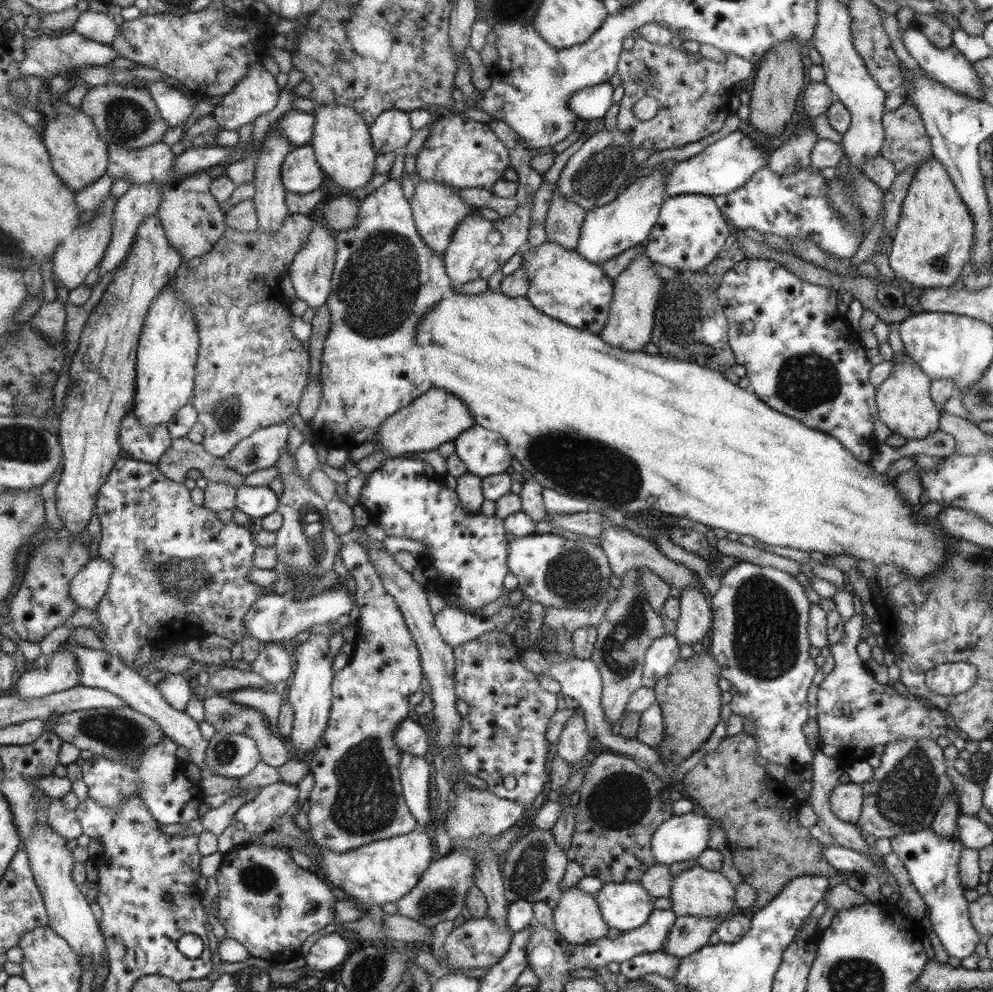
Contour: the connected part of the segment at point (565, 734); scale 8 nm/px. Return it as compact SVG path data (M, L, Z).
M578 710L563 727L561 735L554 745L554 752L570 765L577 764L590 750L588 729L585 728L584 716Z

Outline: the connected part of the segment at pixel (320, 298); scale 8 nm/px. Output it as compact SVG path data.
M311 214L312 230L309 231L307 240L302 244L301 250L292 258L289 265L289 280L294 288L296 298L303 300L305 304L316 311L328 298L332 290L332 274L336 262L335 245L336 238L329 234L325 226L317 222L316 215Z

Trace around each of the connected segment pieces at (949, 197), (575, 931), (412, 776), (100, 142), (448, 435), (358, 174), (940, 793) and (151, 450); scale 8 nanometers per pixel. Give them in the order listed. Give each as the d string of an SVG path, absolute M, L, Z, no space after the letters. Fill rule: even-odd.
M931 156L915 169L902 200L896 230L890 240L889 268L893 270L896 277L910 282L919 290L950 287L951 282L955 281L953 278L961 272L963 264L970 260L969 250L971 250L971 242L973 242L973 227L973 216L956 191L946 168Z
M576 886L558 891L552 917L557 934L573 945L587 945L606 936L608 927L601 918L599 905L593 895Z
M400 752L399 775L404 802L408 805L408 811L416 819L417 827L422 830L433 819L427 796L430 765L431 761L428 757Z
M79 107L74 108L74 110L74 114L65 117L54 113L53 118L48 120L43 138L46 142L49 155L52 157L52 167L54 168L54 171L71 190L78 193L84 188L95 184L102 176L108 174L110 154L108 141L100 135L96 124L93 123L93 119L85 115Z
M430 387L423 395L413 400L411 404L400 408L388 416L376 428L374 442L376 450L385 454L387 459L401 457L405 453L420 453L437 450L444 442L452 441L475 424L471 412L462 403L462 400L441 390Z
M341 105L316 106L314 125L308 144L315 152L321 169L346 194L365 186L374 175L377 152L374 151L368 124L353 109Z
M907 738L887 743L880 755L880 765L873 769L871 777L861 783L861 788L865 791L864 808L860 811L860 818L855 825L863 837L872 834L875 839L890 839L893 835L917 832L931 826L940 802L955 794L954 786L945 774L945 760L941 748L927 738Z
M130 410L124 418L120 438L122 456L156 465L172 443L168 428L165 424L141 428L133 413Z

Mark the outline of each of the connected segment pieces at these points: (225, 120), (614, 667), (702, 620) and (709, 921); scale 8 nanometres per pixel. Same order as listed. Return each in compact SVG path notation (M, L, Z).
M256 60L248 66L248 74L238 81L229 94L223 96L223 100L214 107L210 114L215 123L223 130L237 131L243 124L253 123L258 116L271 112L275 108L275 104L277 104L275 78L261 67L259 60Z
M640 569L628 570L618 578L621 581L621 586L617 588L617 598L613 602L609 602L609 606L603 611L601 620L596 626L594 645L588 658L597 667L597 672L600 674L602 682L600 703L610 725L624 715L629 696L643 684L645 651L651 646L653 640L665 635L663 632L664 625L659 615L653 612L652 606L648 604L647 593L639 584L638 576L640 574L638 572Z
M685 588L678 600L679 616L673 636L679 644L690 645L701 641L710 629L712 619L708 597L695 588Z
M721 916L676 917L674 926L669 930L661 951L680 960L694 954L694 952L707 945L709 936L716 932L721 918Z

